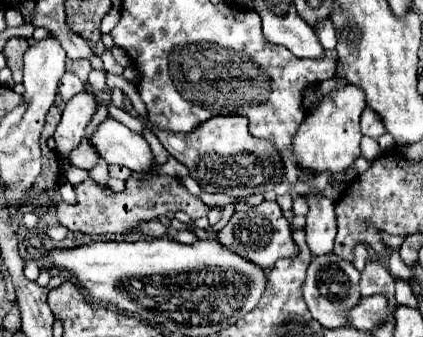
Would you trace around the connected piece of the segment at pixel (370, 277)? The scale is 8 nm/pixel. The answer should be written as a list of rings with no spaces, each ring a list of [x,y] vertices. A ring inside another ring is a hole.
[[[367,261],[365,271],[361,273],[361,295],[369,297],[375,293],[387,295],[389,301],[395,301],[395,279],[391,273],[377,261]]]

